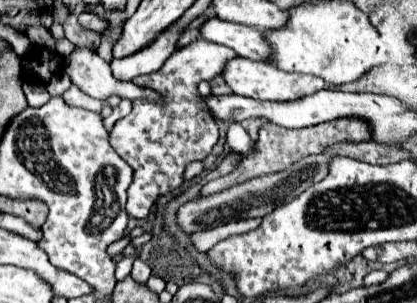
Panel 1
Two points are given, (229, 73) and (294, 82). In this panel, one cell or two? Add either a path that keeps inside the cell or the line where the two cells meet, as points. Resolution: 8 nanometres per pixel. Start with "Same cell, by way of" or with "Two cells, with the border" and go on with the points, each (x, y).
Same cell, by way of (262, 77)

